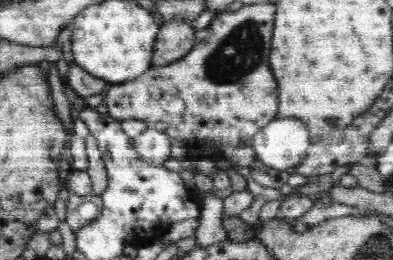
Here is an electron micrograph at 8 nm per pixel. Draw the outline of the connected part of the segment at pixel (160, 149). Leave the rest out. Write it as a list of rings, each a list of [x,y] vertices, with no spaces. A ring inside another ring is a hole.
[[[146,128],[140,136],[134,137],[135,153],[138,159],[146,162],[164,163],[170,158],[170,146],[174,145],[171,137],[165,135],[163,131]]]

